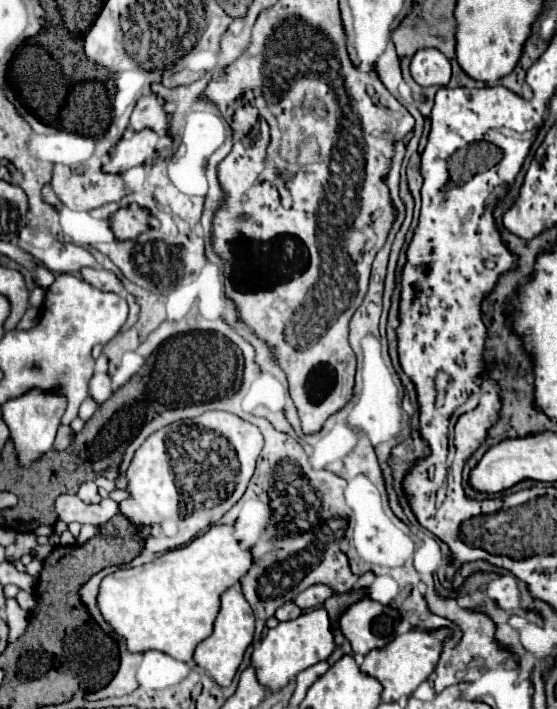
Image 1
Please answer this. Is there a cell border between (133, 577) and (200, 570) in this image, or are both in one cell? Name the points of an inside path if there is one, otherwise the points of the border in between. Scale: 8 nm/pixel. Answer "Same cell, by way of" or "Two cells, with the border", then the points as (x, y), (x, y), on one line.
Same cell, by way of (167, 568)

